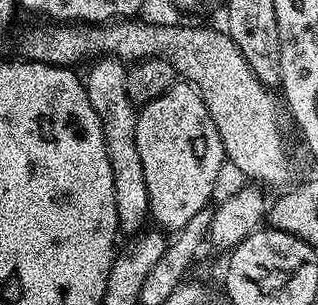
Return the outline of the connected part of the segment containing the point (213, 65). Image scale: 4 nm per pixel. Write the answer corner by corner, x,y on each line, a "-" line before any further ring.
116,19
116,20
114,20
110,23
47,23
47,24
44,24
44,25
47,25
47,26
44,27
44,29
35,29
35,30
32,31
31,34
28,35
27,38
24,39
22,56
24,58
26,58
26,60
28,60
28,61
40,61
41,63
45,63
46,65
66,65
68,67
79,67
79,64
81,64
82,61
84,61
84,63
87,63
87,62
90,62
92,59
98,59
98,58
105,57
105,56
118,57
119,60
124,62
124,63
134,63
136,61
145,61
149,57
160,57
161,60
167,61
170,65
172,65
173,68
176,71
176,74
178,74
178,76
180,78
182,78
182,80
184,82
186,82
186,84
189,84
192,87
194,87
194,89
201,95
201,99
205,103
205,107
209,111
209,115
213,119
213,123
215,124
215,126
217,127
217,131
221,135
221,143
223,144
223,152
225,154
226,160
228,162
230,162
230,164
231,164
231,161
232,161
232,163
235,164
236,167
239,168
240,171
243,172
245,176
252,177
252,179
255,180
255,181
252,181
252,182
262,183
264,186
267,186
267,185
283,185
283,184
284,184
283,186
286,186
288,184
288,182
286,183
286,181
289,180
290,177
291,177
291,157
290,157
289,154
287,154
287,141
286,141
285,138
283,138
283,125
282,125
281,122
279,122
279,105
280,105
280,102
277,100
277,97
276,97
277,102
275,102
275,97
274,97
273,94
271,94
271,93
274,93
274,92
272,92
272,90
270,88
268,88
268,86
261,84
260,81
257,79
257,75
255,74
255,72
253,72
253,70
249,67
249,63
245,63
245,59
241,55
241,51
237,51
237,47
233,43
233,39
231,38
231,36
228,35
228,33
226,33
225,31
220,31
219,30
219,33
218,33
218,31
215,30
215,29
198,29
198,27
195,26
195,25
150,25
150,23
147,22
147,21
139,21
139,20
140,19

